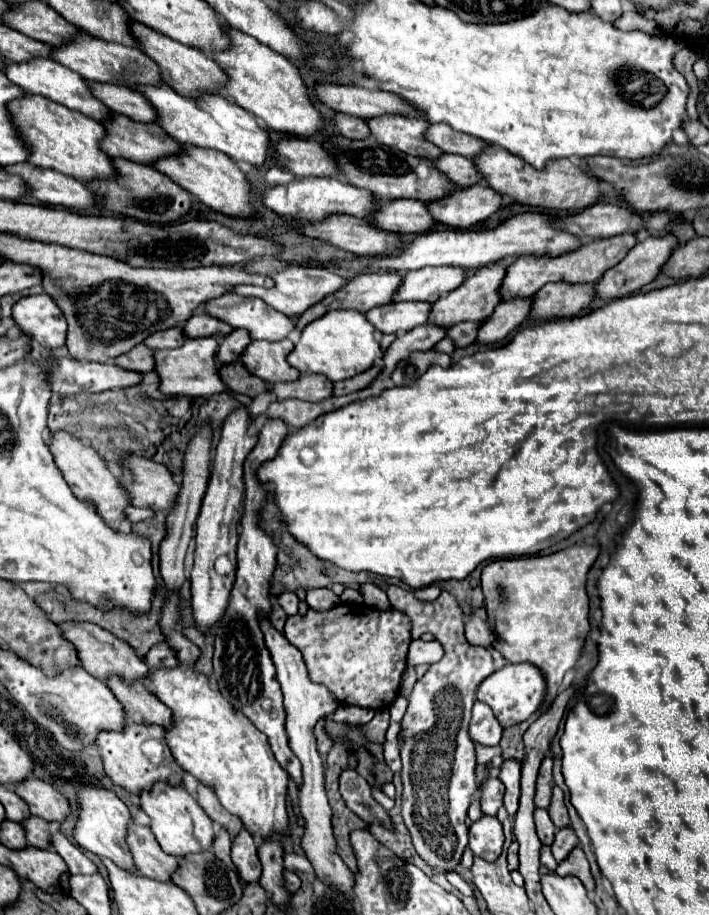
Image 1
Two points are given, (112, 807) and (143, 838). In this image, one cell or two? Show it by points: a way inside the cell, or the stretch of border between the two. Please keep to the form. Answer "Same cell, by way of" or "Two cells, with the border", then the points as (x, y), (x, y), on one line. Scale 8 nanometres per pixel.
Two cells, with the border (135, 819), (129, 825), (128, 828), (127, 847), (130, 847), (131, 855), (133, 856), (135, 869), (137, 869), (137, 873)

